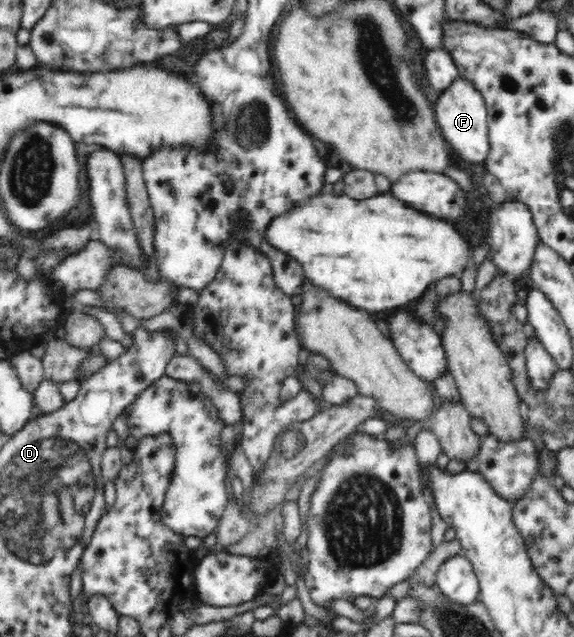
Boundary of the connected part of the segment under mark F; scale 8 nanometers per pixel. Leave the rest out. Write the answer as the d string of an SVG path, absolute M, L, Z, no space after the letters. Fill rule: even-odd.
M459 77L449 88L441 91L435 105L435 119L451 151L457 152L466 162L484 163L491 148L488 136L487 105L482 93L471 82Z

